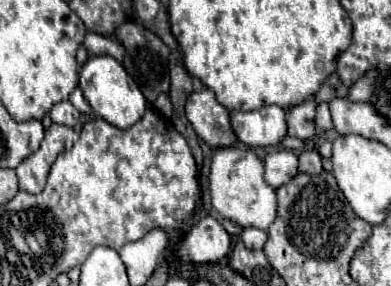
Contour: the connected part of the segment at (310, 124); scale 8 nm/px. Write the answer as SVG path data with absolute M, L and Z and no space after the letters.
M314 96L306 102L286 108L286 124L288 124L288 136L296 136L302 140L310 140L316 132L314 128L314 112L316 112L316 100Z

